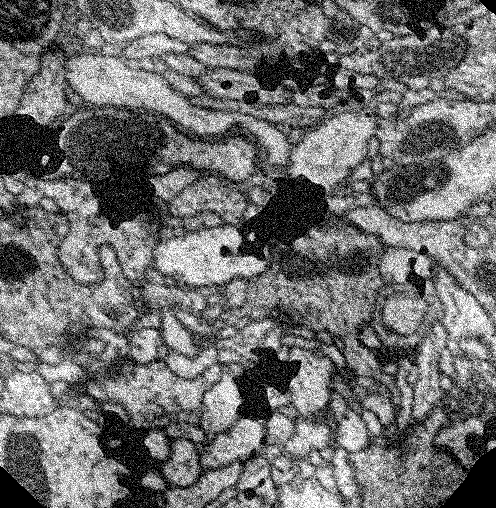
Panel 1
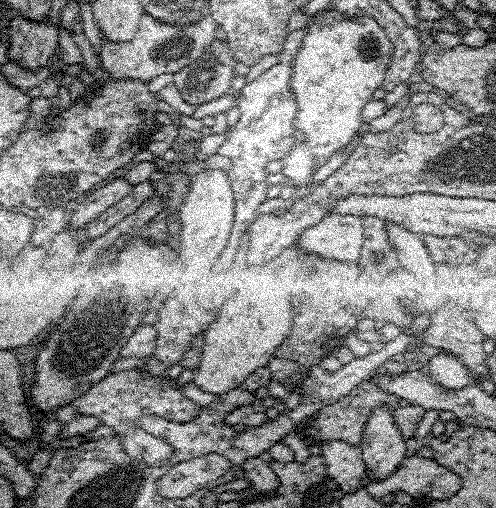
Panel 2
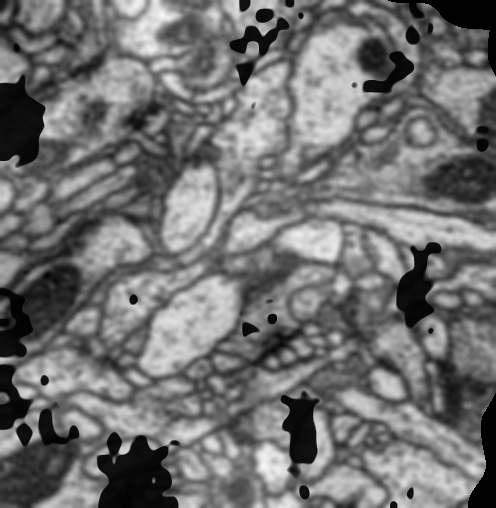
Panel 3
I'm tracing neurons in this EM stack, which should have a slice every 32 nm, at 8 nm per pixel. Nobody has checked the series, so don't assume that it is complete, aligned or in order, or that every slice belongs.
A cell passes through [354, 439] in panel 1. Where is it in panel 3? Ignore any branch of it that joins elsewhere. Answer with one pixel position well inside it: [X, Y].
[384, 381]

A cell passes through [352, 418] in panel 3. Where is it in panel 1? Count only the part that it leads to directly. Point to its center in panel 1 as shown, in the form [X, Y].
[280, 428]

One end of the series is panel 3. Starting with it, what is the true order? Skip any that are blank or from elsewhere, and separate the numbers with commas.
3, 2, 1

